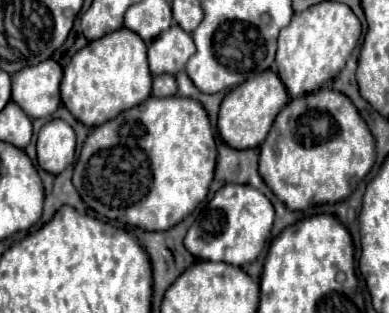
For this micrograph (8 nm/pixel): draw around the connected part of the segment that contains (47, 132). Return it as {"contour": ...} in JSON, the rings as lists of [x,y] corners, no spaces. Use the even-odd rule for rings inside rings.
{"contour":[[[49,120],[37,136],[39,166],[49,174],[63,172],[75,158],[75,132],[65,120]]]}

